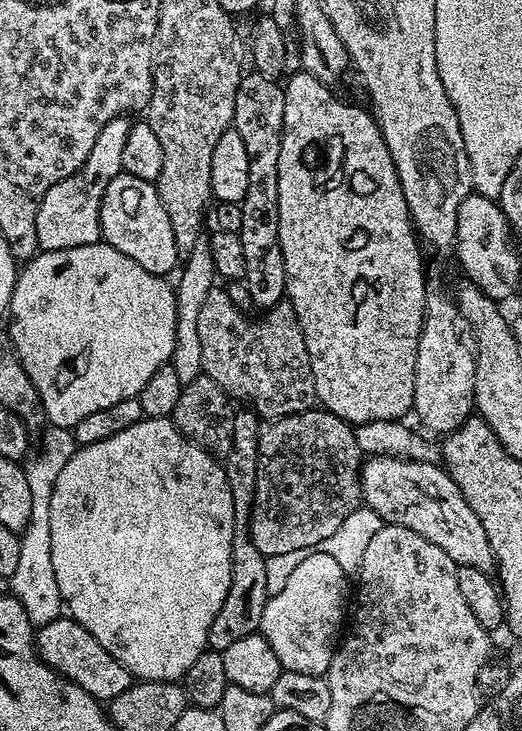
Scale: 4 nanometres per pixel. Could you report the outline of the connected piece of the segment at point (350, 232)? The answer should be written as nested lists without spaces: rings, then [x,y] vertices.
[[[299,71],[291,73],[287,77],[288,84],[283,85],[284,101],[286,110],[284,111],[284,133],[282,134],[282,154],[278,154],[278,238],[282,246],[282,258],[286,266],[286,299],[294,306],[294,314],[300,319],[300,329],[306,338],[306,350],[310,354],[310,366],[312,367],[312,377],[316,387],[316,399],[327,411],[335,414],[338,418],[348,421],[355,426],[365,424],[366,422],[378,422],[379,420],[399,421],[404,415],[413,411],[412,399],[414,398],[414,366],[418,358],[418,338],[422,334],[424,325],[424,307],[428,297],[428,286],[426,283],[426,271],[424,272],[424,260],[420,257],[421,241],[418,239],[418,233],[413,225],[412,217],[408,214],[408,203],[402,194],[400,179],[396,173],[394,162],[390,158],[390,150],[384,141],[384,135],[380,133],[380,126],[376,123],[376,117],[367,107],[359,108],[356,104],[347,104],[344,100],[339,100],[335,96],[333,89],[329,85],[323,84],[318,78],[314,78],[309,72]]]

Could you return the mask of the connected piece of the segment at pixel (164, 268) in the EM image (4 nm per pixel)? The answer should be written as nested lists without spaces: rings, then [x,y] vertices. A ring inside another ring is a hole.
[[[123,170],[106,186],[106,194],[100,207],[100,234],[103,243],[114,246],[114,250],[122,250],[126,258],[134,258],[142,270],[150,270],[150,274],[167,277],[178,268],[178,257],[174,250],[174,230],[170,230],[170,218],[166,218],[166,210],[156,193],[153,181],[134,178],[134,174],[126,174]]]

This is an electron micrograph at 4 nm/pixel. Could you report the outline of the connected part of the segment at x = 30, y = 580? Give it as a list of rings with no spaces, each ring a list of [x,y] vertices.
[[[48,426],[39,436],[40,445],[37,448],[35,445],[34,451],[23,465],[26,483],[30,486],[30,518],[23,532],[19,533],[18,566],[10,577],[11,595],[16,597],[22,610],[26,610],[26,618],[33,626],[61,619],[62,609],[65,607],[58,590],[58,578],[54,575],[54,558],[50,558],[50,494],[54,494],[54,482],[58,482],[58,474],[62,474],[66,462],[70,462],[78,447],[70,428]]]

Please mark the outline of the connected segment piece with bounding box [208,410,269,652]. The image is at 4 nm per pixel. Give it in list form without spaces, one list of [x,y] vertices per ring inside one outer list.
[[[237,411],[234,418],[234,442],[230,446],[230,454],[222,460],[228,493],[230,498],[234,498],[234,542],[230,590],[226,594],[226,602],[222,602],[222,610],[218,610],[218,618],[214,618],[214,626],[210,626],[208,635],[208,648],[213,652],[224,652],[226,646],[238,642],[238,638],[246,638],[246,634],[257,631],[269,598],[266,590],[266,557],[250,538],[250,518],[258,482],[258,430],[261,423],[261,417],[253,411]]]

